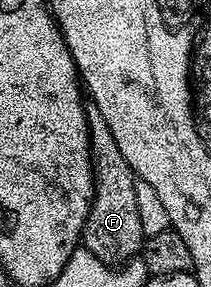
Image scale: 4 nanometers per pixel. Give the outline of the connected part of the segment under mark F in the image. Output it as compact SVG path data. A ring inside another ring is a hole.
M93 102L86 104L86 125L94 161L94 196L82 227L81 243L89 252L96 254L100 262L121 266L135 259L144 243L137 206L138 180L132 166L128 166L128 158L120 154L120 146L116 146L116 138L112 138L112 130L108 130L108 122L104 122L104 114L96 110Z

